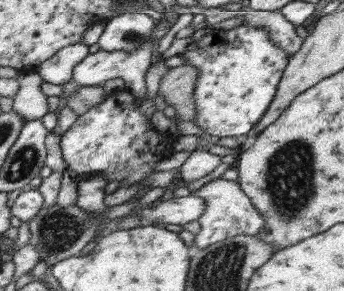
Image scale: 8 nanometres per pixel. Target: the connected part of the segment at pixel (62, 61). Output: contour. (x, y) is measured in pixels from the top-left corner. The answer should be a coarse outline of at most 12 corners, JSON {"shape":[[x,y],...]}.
{"shape":[[67,44],[38,66],[42,82],[63,85],[92,51]]}

